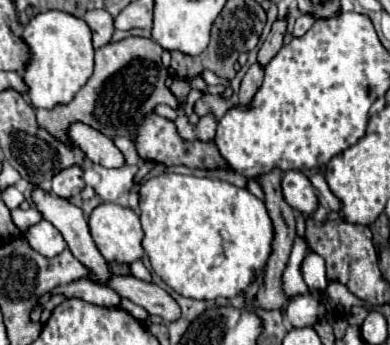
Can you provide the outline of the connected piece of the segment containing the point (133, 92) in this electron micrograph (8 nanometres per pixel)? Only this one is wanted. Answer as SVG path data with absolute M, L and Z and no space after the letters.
M129 36L97 48L95 72L79 90L79 94L75 94L67 106L55 106L55 110L37 110L37 122L61 142L71 144L67 138L67 128L73 122L85 122L113 138L129 134L131 128L135 128L145 114L153 112L153 108L161 102L177 108L177 98L165 86L167 70L161 64L161 52L163 48L155 40L141 36Z

